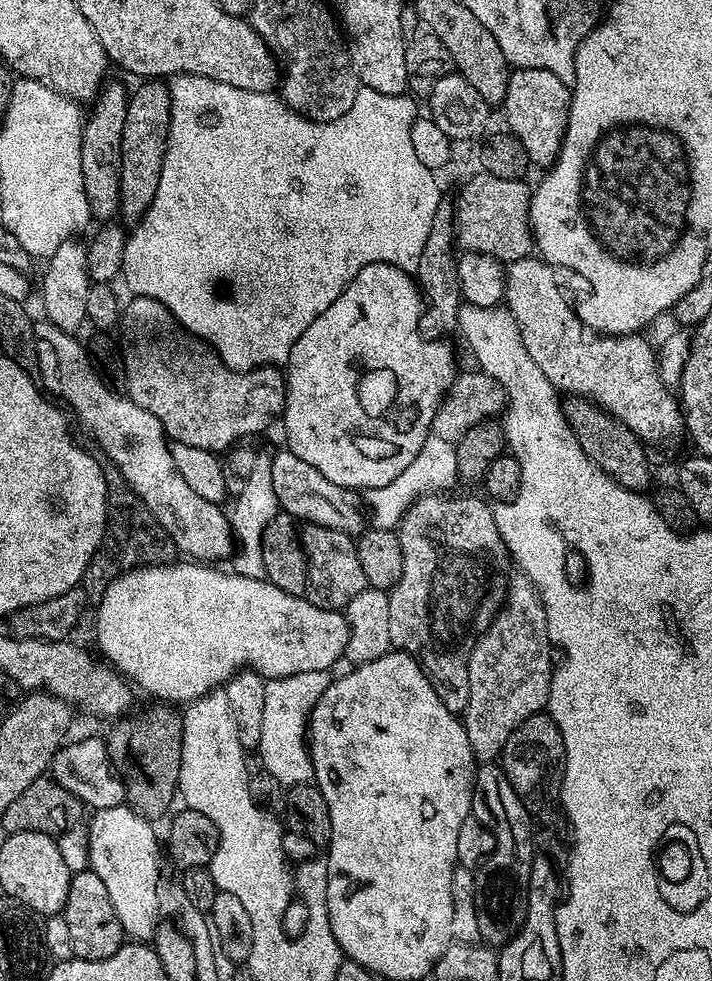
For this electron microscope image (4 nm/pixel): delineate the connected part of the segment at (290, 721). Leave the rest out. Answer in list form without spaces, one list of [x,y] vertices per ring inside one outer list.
[[[322,670],[290,674],[268,680],[265,686],[265,710],[262,715],[261,742],[258,747],[263,771],[285,789],[313,783],[312,756],[308,753],[308,718],[318,698],[326,694],[330,676]]]

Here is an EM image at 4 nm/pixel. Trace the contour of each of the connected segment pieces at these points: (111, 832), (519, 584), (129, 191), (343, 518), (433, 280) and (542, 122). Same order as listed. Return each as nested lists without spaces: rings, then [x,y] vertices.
[[[127,803],[119,804],[118,806],[110,806],[109,808],[98,808],[91,813],[92,822],[86,826],[88,834],[88,863],[90,870],[94,874],[98,874],[98,878],[102,878],[102,883],[105,884],[107,892],[110,894],[110,902],[114,902],[114,911],[118,913],[118,922],[122,922],[125,933],[133,941],[144,942],[144,900],[162,900],[162,890],[160,890],[160,852],[162,856],[162,844],[156,841],[156,832],[153,821],[142,818],[138,814],[134,814],[134,810],[129,808]]]
[[[516,574],[508,581],[508,594],[504,601],[504,607],[496,614],[496,619],[492,621],[492,625],[486,629],[483,636],[476,641],[474,650],[470,654],[470,678],[468,685],[470,686],[470,698],[466,702],[462,713],[464,721],[464,729],[466,730],[466,738],[470,738],[470,746],[472,753],[476,755],[477,761],[492,762],[499,757],[500,752],[506,746],[506,738],[510,738],[510,734],[514,734],[514,730],[518,730],[518,726],[522,726],[522,722],[526,722],[526,718],[543,713],[548,707],[548,695],[550,694],[550,682],[554,671],[554,660],[552,664],[552,648],[554,652],[554,644],[550,639],[550,633],[546,626],[546,610],[544,603],[540,597],[540,591],[534,587],[531,580],[523,574]]]
[[[148,78],[137,84],[140,85],[136,89],[131,89],[126,106],[126,126],[122,126],[122,182],[118,216],[125,225],[136,224],[151,213],[154,194],[158,194],[158,182],[162,178],[162,162],[166,158],[170,130],[170,90],[167,83],[160,78]]]
[[[281,450],[272,460],[272,469],[269,470],[270,487],[276,495],[276,503],[281,513],[289,517],[297,516],[300,522],[318,524],[342,530],[349,534],[359,534],[365,531],[366,516],[362,510],[362,496],[359,491],[338,486],[338,482],[330,482],[330,478],[323,476],[310,462],[302,462],[298,454]]]
[[[442,206],[436,211],[436,217],[430,230],[430,238],[426,238],[426,246],[422,249],[422,258],[414,273],[427,304],[420,319],[420,333],[427,340],[444,340],[447,337],[447,332],[455,333],[457,331],[458,314],[462,303],[457,259],[458,244],[454,227],[454,212],[451,207]]]
[[[518,68],[508,73],[506,98],[502,105],[507,131],[516,136],[525,147],[531,163],[540,170],[547,170],[556,162],[560,143],[568,129],[568,111],[572,105],[572,90],[558,74],[537,68]]]

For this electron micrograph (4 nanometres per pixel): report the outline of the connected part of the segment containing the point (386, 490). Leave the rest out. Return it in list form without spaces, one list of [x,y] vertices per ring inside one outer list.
[[[429,434],[422,450],[418,450],[414,462],[410,462],[410,466],[406,466],[406,470],[402,470],[402,474],[398,474],[398,478],[390,482],[390,486],[370,488],[365,491],[364,502],[367,509],[369,506],[372,512],[371,516],[369,510],[371,525],[380,529],[399,529],[401,518],[406,514],[406,510],[410,510],[415,500],[420,500],[423,496],[447,493],[455,489],[452,488],[455,484],[458,484],[455,444],[442,442],[442,438]]]

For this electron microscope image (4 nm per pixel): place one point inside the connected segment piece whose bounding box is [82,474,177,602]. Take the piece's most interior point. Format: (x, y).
(134, 539)

